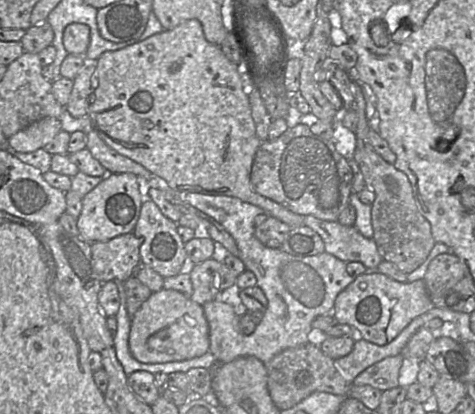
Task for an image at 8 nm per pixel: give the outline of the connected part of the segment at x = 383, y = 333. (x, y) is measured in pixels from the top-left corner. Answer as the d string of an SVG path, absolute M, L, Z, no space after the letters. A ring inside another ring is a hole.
M367 271L338 294L331 314L335 321L356 328L363 339L381 346L393 341L414 318L433 307L423 279L403 283Z

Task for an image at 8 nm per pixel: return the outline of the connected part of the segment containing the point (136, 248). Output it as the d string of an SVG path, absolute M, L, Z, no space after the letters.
M133 232L126 233L108 241L91 243L95 270L102 282L125 281L133 276L140 264L142 241Z

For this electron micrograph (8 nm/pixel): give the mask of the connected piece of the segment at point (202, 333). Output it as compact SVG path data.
M176 290L153 292L131 320L128 345L132 356L142 363L183 361L204 355L210 349L210 338L203 305Z

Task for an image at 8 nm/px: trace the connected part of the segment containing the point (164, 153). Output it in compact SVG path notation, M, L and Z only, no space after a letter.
M188 20L188 21L185 21L185 22L182 22L182 23L181 23L181 24L179 24L179 25L178 25L178 26L176 26L176 27L175 27L175 28L173 28L173 29L170 29L170 30L164 30L164 31L163 31L163 32L160 32L160 33L157 33L157 34L155 34L155 35L153 35L153 36L150 36L150 37L148 37L148 38L146 38L146 39L144 39L144 40L142 40L142 41L140 41L140 42L138 42L138 43L136 43L136 44L134 44L134 45L131 45L131 46L129 46L129 47L125 47L125 48L122 48L122 49L119 49L119 50L113 50L113 51L107 51L107 52L104 52L104 53L102 53L102 55L101 55L101 56L100 56L100 57L99 57L99 58L98 58L98 59L97 59L97 65L96 65L96 69L95 69L95 71L94 71L94 73L93 73L93 98L92 98L92 99L91 99L91 100L89 100L89 101L90 101L90 102L89 102L89 110L88 110L88 113L87 113L87 115L88 115L88 116L89 116L89 118L90 118L90 121L91 121L91 124L92 124L92 128L93 128L93 130L94 130L94 131L95 131L95 132L96 132L96 133L97 133L97 135L98 135L98 136L99 136L99 137L100 137L100 138L101 138L101 139L103 139L103 140L104 140L104 141L105 141L105 143L106 143L106 144L107 144L107 145L108 145L108 146L109 146L109 147L111 147L111 148L112 148L112 149L114 149L114 150L115 150L115 151L117 151L117 152L118 152L118 153L119 153L119 154L121 154L121 155L123 155L123 156L126 156L126 157L128 157L128 158L130 158L130 159L132 159L132 160L133 160L133 161L135 161L135 162L137 162L137 163L139 163L139 164L140 164L140 165L142 165L142 166L143 166L143 167L145 167L145 168L146 168L146 169L147 169L147 170L148 170L148 171L150 171L150 172L151 172L151 173L152 173L152 174L153 174L153 175L155 175L155 176L156 176L156 177L158 177L158 178L161 178L161 179L162 179L162 180L164 180L164 181L165 181L165 182L166 182L166 183L167 183L167 185L168 185L168 186L169 186L169 187L171 187L171 188L172 188L172 189L175 189L175 190L178 190L178 191L189 191L189 192L196 192L196 193L200 193L200 194L206 194L206 195L225 195L225 196L231 196L231 197L236 197L236 198L239 198L239 199L240 199L240 200L242 200L242 201L244 201L244 202L247 202L247 203L250 203L250 204L253 204L253 205L256 205L256 206L258 206L258 207L260 207L260 208L262 208L262 209L263 209L263 210L264 210L264 211L265 211L265 212L267 212L267 213L269 213L269 215L270 215L270 216L272 216L272 217L274 217L274 218L277 218L277 219L278 219L278 220L280 220L280 221L282 221L282 222L284 222L284 223L286 223L286 224L287 224L287 225L288 225L288 226L290 226L290 227L300 227L300 226L306 226L306 225L305 225L305 223L304 223L304 216L306 216L306 215L300 215L300 214L297 214L297 213L294 213L294 212L292 212L292 211L290 211L290 210L289 210L289 209L287 209L287 208L285 208L285 207L284 207L284 206L282 206L282 205L280 205L280 204L279 204L279 203L277 203L277 202L275 202L275 201L273 201L273 200L271 200L271 199L269 199L269 198L266 198L266 197L264 197L264 196L262 196L262 195L260 195L260 194L258 194L258 193L256 193L256 192L255 192L255 191L254 191L254 190L253 190L253 188L252 188L252 186L251 186L251 180L250 180L250 177L251 177L251 170L252 170L252 165L253 165L253 161L254 161L254 157L255 157L255 154L256 154L256 152L257 152L257 150L258 150L258 148L259 148L259 146L260 146L260 145L261 145L261 143L262 143L262 141L261 141L261 140L260 140L260 139L259 139L259 138L258 138L258 136L257 136L257 134L256 134L256 129L255 129L255 124L254 124L254 121L253 121L253 118L252 118L252 115L251 115L251 107L250 107L250 102L249 102L249 97L248 97L248 94L247 94L247 90L246 90L246 89L245 89L245 88L244 88L244 82L243 82L243 79L242 79L242 73L244 73L244 74L245 74L245 76L246 76L246 80L247 80L247 82L248 82L248 84L249 84L249 80L248 80L248 77L247 77L247 75L246 75L246 73L245 73L245 71L244 71L244 70L243 70L243 67L242 67L242 65L241 65L241 63L240 63L240 64L235 64L235 63L233 63L233 62L231 62L231 61L230 61L230 60L229 60L229 59L228 59L228 58L227 58L227 57L226 57L226 56L225 56L225 54L224 54L224 53L223 53L223 51L222 51L222 49L221 49L221 46L218 46L218 45L214 45L214 44L212 44L212 43L210 43L210 42L208 42L208 41L207 41L207 40L206 40L206 38L205 38L205 36L204 36L204 33L203 33L203 28L202 28L202 25L201 25L201 23L200 23L200 22L199 22L199 21L198 21L198 20Z

